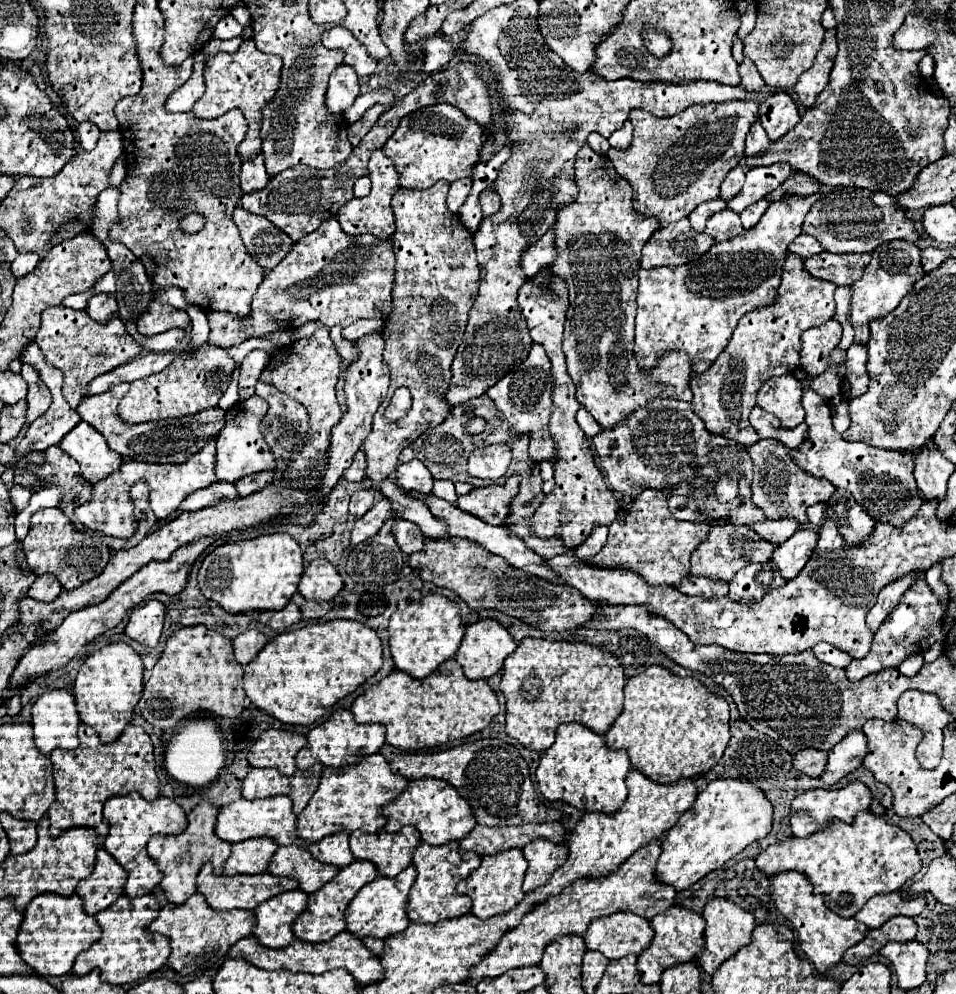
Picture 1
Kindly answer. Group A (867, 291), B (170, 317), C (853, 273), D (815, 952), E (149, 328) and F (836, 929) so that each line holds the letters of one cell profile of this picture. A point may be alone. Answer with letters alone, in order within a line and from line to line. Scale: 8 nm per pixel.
A
B E
C
D F

